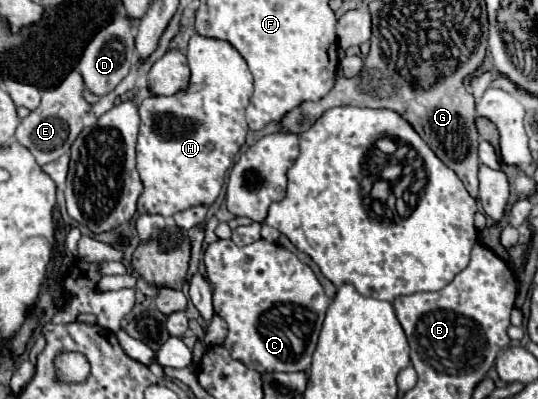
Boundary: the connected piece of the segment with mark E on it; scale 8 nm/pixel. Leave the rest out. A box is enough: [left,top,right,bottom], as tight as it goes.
[16,69,92,165]

